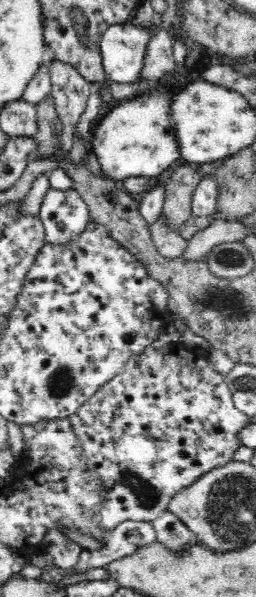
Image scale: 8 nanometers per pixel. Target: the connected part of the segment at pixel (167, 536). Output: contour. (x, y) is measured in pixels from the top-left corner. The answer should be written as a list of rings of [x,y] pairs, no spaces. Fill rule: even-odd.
[[[164,512],[160,518],[151,522],[156,531],[158,542],[170,552],[178,552],[180,557],[187,554],[186,550],[195,542],[195,536],[191,530],[170,512]]]

